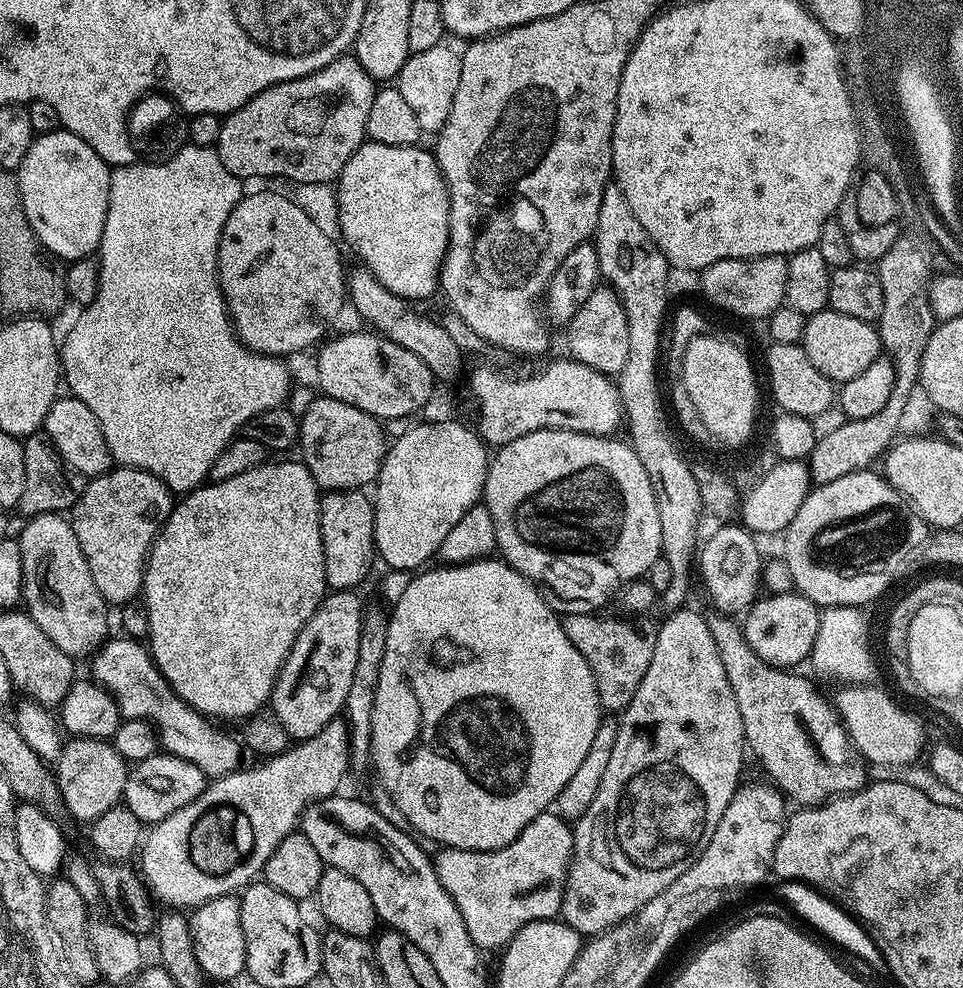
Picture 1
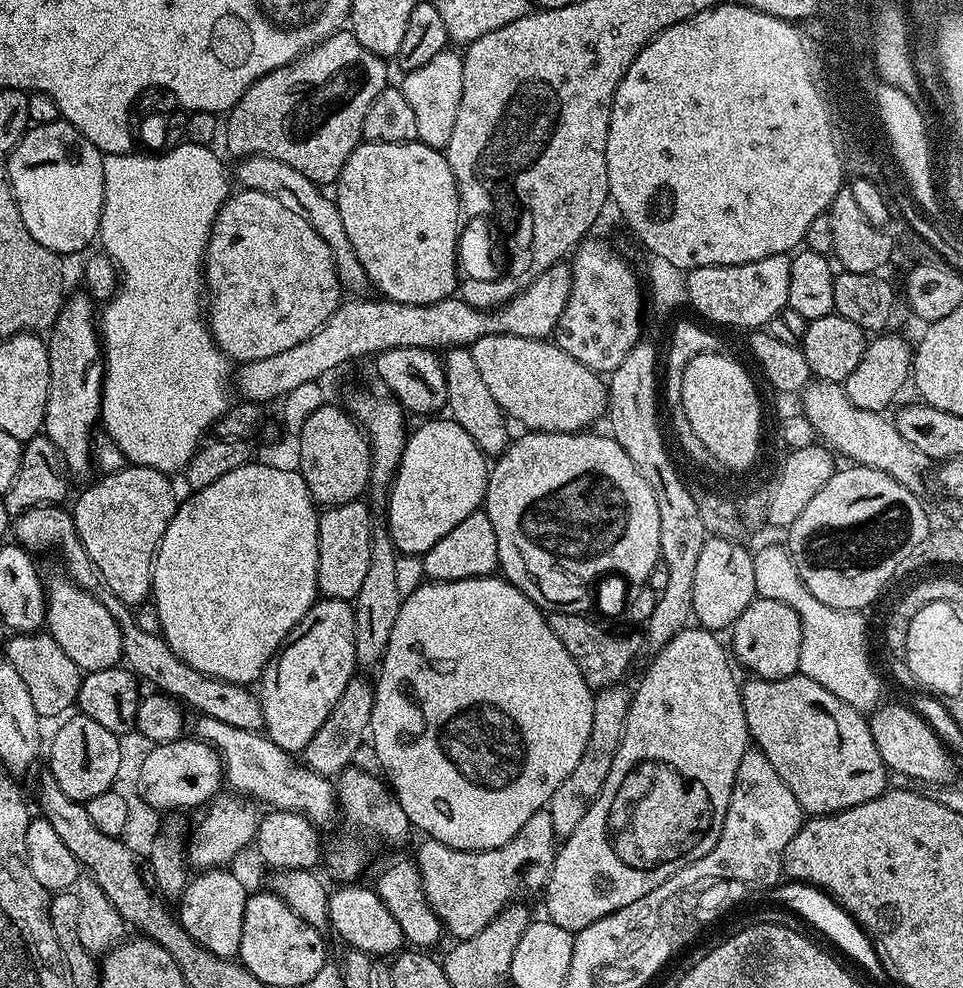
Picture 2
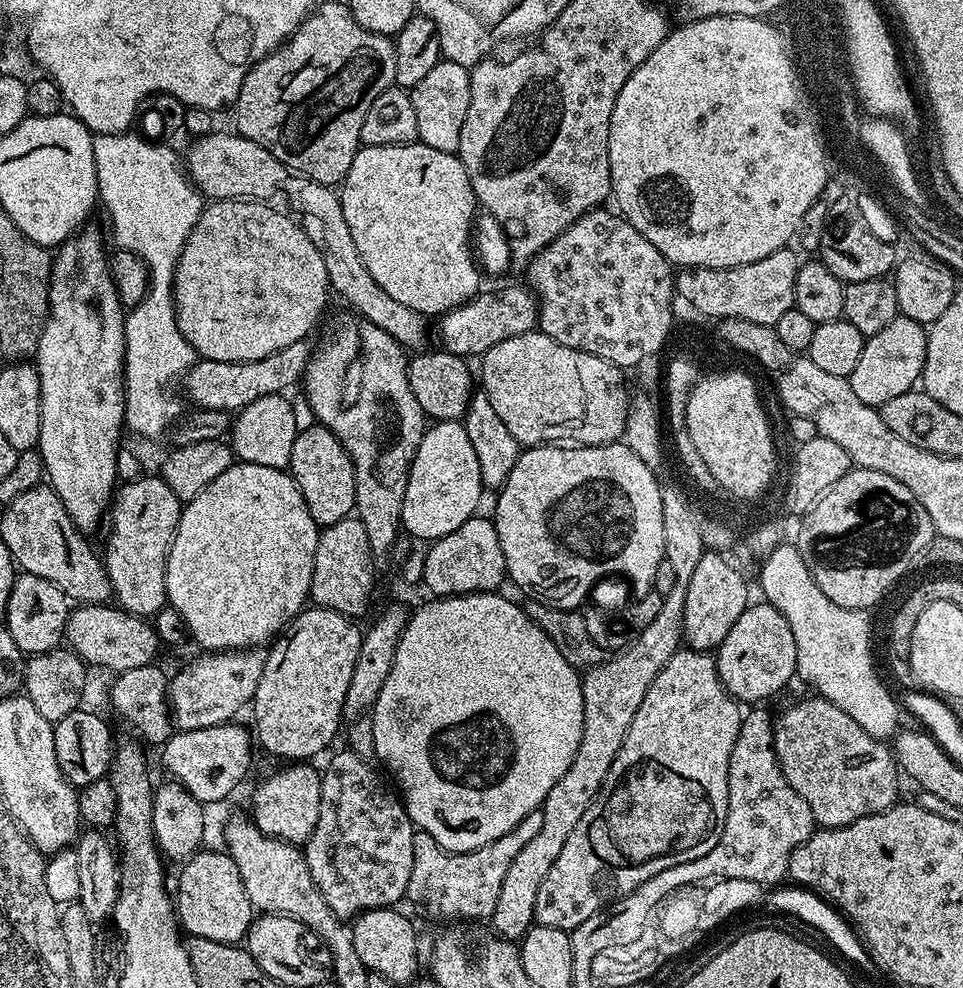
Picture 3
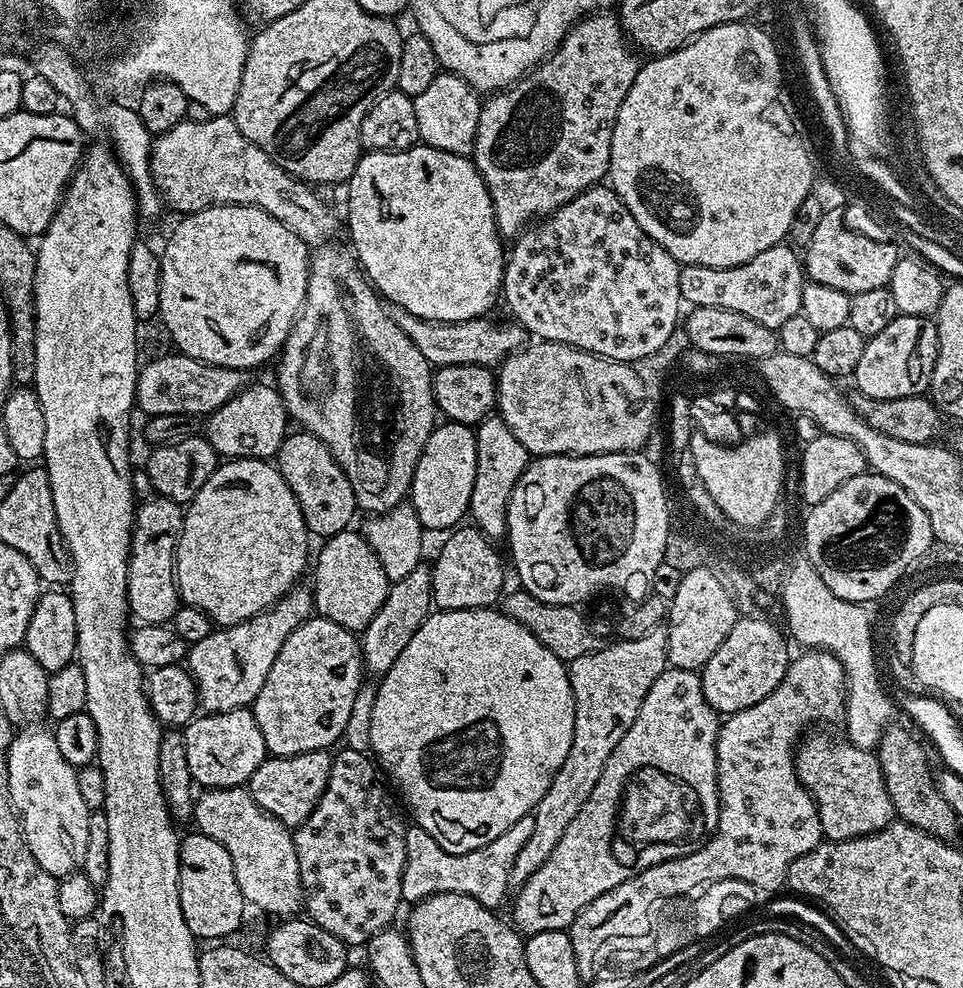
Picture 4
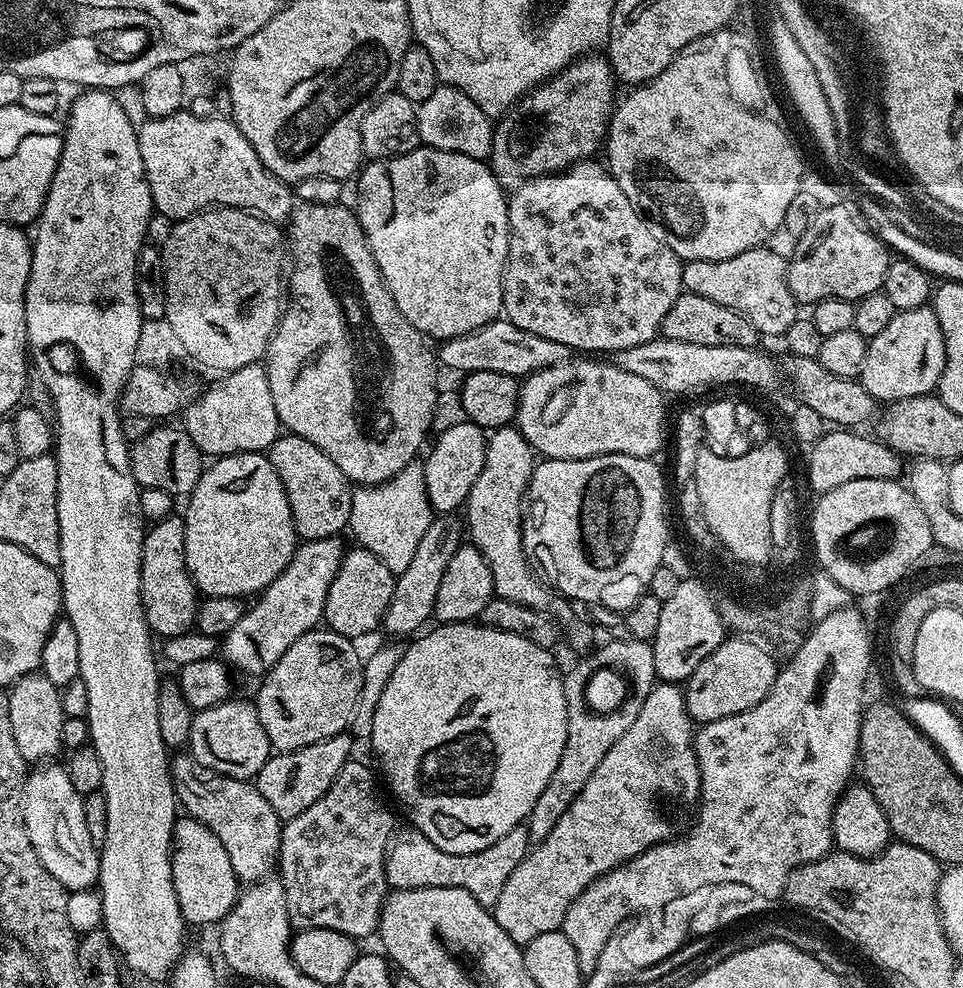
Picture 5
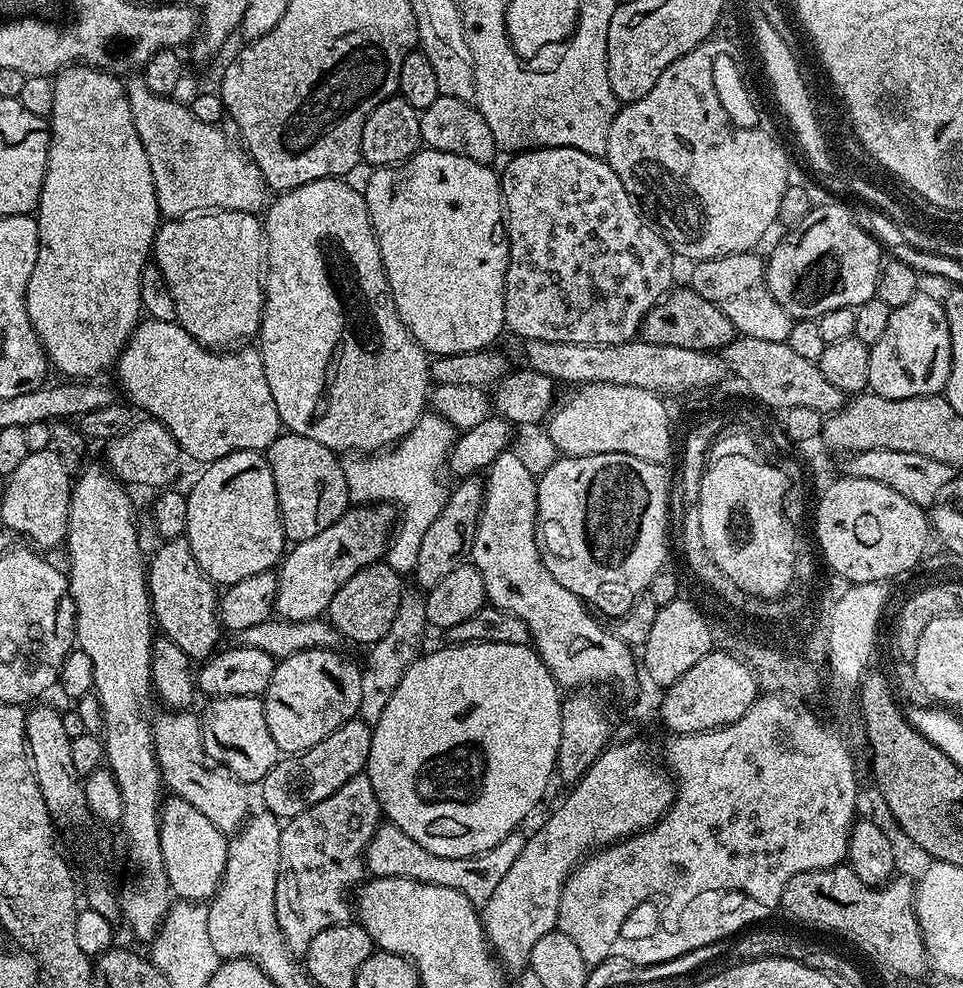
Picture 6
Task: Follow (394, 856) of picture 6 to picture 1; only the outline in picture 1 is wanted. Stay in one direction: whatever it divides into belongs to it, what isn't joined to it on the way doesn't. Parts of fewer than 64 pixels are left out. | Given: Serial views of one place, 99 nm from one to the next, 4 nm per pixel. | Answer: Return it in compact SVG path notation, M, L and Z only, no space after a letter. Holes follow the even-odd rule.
M549 810L538 814L514 842L489 852L475 852L461 848L441 847L435 853L436 873L446 886L446 894L454 898L458 912L462 914L462 922L466 922L466 930L470 930L470 938L474 946L481 950L487 948L503 949L522 926L535 920L555 920L561 915L564 907L564 885L568 882L568 868L572 865L572 847L574 846L574 828L555 811Z

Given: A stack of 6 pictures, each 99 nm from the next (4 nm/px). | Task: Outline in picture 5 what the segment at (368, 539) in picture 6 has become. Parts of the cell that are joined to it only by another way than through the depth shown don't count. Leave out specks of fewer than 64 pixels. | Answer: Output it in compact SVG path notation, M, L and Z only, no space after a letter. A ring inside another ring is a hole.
M331 536L306 540L297 547L286 570L282 570L282 574L278 574L278 578L255 597L256 605L244 611L234 630L223 636L222 659L229 669L255 678L263 677L275 666L278 658L302 638L302 634L313 631L323 621L326 594L346 551L346 544L342 541L340 536Z

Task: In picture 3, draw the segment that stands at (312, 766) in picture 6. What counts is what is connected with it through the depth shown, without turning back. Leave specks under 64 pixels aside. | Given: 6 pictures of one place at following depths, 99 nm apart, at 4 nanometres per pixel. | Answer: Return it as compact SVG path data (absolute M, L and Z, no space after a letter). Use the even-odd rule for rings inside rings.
M292 762L280 766L273 776L268 776L252 792L252 812L250 818L266 834L287 844L303 846L307 844L314 826L318 826L318 810L322 798L321 773L312 769L308 762Z

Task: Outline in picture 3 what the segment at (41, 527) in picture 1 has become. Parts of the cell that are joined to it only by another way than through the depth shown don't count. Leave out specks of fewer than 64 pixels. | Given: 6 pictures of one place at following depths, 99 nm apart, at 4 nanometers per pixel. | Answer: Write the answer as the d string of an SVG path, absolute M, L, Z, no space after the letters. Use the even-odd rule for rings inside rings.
M80 604L69 611L66 644L86 665L109 668L112 674L153 663L157 659L156 651L162 648L147 619L131 616L119 606L102 604Z

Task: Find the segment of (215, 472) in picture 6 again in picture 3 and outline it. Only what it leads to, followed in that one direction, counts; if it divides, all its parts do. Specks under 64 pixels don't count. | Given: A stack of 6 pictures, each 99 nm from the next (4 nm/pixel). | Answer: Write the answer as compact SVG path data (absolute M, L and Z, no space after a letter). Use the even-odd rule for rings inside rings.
M234 462L226 470L222 470L222 474L218 474L218 478L214 478L214 482L210 482L210 486L202 490L202 494L198 494L181 507L178 530L172 539L166 562L168 604L182 618L189 637L193 641L197 640L202 646L201 649L209 652L230 652L267 645L273 638L281 635L293 618L309 603L314 574L314 554L318 550L320 534L321 529L314 522L314 518L310 518L310 510L306 510L306 502L298 486L285 469Z

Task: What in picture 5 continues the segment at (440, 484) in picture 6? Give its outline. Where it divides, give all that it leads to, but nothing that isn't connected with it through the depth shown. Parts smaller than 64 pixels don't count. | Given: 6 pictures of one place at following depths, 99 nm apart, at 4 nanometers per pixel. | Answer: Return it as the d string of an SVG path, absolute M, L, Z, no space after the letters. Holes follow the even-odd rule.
M420 462L407 464L393 480L371 486L356 486L352 489L352 505L347 531L357 536L359 547L370 550L386 570L398 577L410 567L418 545L430 530L434 513L426 492L424 465Z

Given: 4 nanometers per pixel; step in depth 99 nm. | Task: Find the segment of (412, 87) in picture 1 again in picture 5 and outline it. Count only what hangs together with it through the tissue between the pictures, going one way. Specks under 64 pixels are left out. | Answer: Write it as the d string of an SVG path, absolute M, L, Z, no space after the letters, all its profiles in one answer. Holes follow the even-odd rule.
M441 84L419 104L416 110L418 134L421 145L438 150L446 150L454 154L466 154L466 158L487 161L492 154L493 121L482 110L478 110L478 102L462 90L449 84Z

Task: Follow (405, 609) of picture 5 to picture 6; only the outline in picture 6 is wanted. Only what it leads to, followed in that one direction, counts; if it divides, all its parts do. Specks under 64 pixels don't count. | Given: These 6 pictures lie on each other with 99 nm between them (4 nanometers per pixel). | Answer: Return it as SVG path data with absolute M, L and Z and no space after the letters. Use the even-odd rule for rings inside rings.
M479 475L466 476L460 484L451 489L446 498L446 506L442 506L438 518L434 518L430 530L422 538L422 546L418 549L418 562L414 579L421 584L424 590L438 586L446 574L458 570L458 566L465 563L472 555L474 534L478 526L480 511L484 505L484 480Z

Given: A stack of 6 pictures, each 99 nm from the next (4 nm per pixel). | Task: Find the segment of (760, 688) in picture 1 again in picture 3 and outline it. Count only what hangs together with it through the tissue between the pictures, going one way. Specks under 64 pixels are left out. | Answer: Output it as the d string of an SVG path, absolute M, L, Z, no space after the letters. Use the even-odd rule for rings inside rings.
M811 695L790 705L774 720L776 757L788 785L810 806L820 828L850 826L858 818L891 808L897 803L902 781L893 749L866 734L834 702Z

